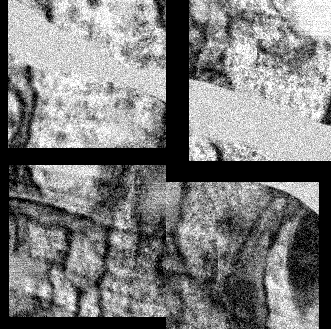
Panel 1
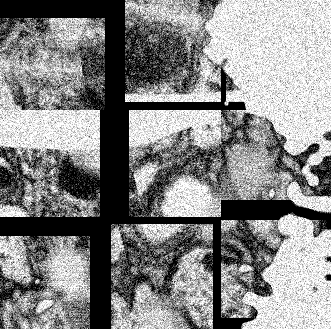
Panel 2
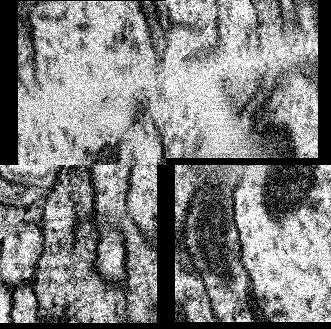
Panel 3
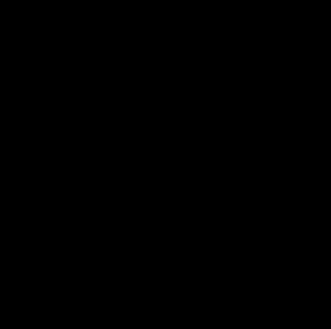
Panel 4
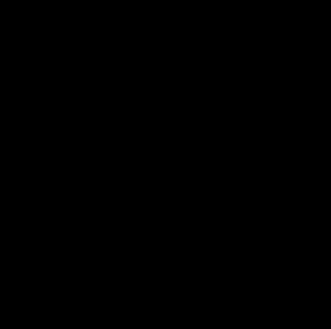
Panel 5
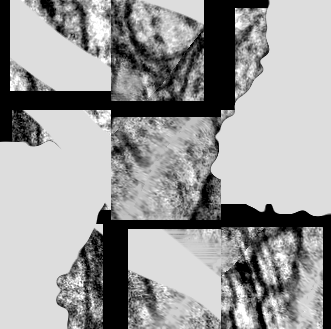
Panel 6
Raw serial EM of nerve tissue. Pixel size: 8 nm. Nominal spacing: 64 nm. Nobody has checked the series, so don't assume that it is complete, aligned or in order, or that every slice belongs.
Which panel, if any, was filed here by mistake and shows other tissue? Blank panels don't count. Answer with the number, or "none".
2

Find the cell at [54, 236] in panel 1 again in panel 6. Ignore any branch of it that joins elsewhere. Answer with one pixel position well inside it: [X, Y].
[136, 86]

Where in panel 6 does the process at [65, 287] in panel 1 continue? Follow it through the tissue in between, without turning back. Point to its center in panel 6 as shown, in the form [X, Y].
[247, 291]

